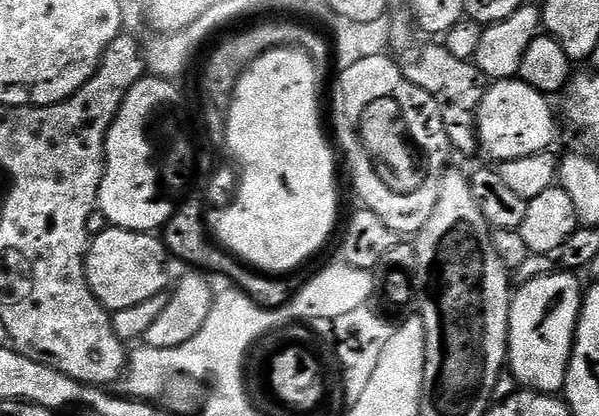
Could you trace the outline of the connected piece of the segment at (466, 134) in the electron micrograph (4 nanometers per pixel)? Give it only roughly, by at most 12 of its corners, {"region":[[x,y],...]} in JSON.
{"region":[[442,42],[397,62],[437,101],[450,150],[480,154],[475,112],[488,80]]}

